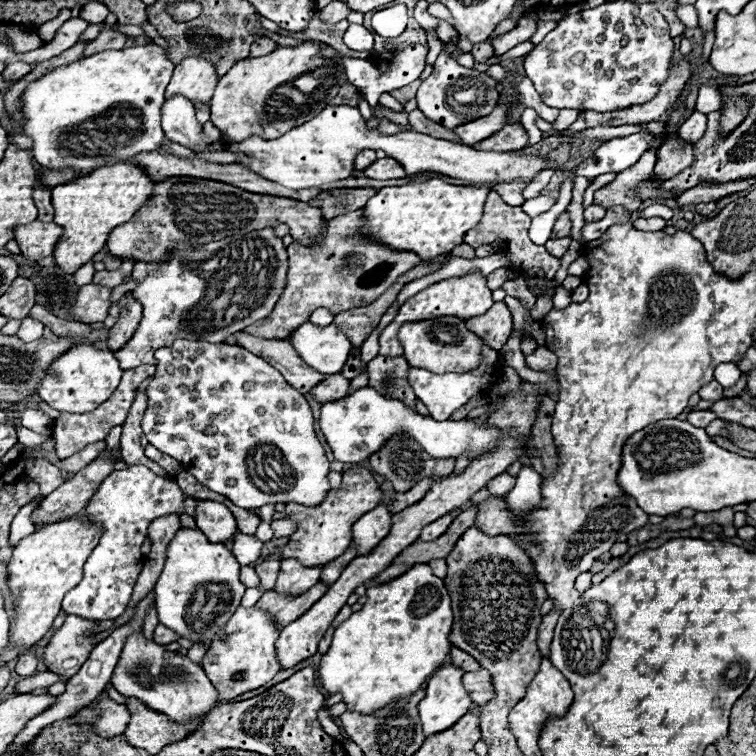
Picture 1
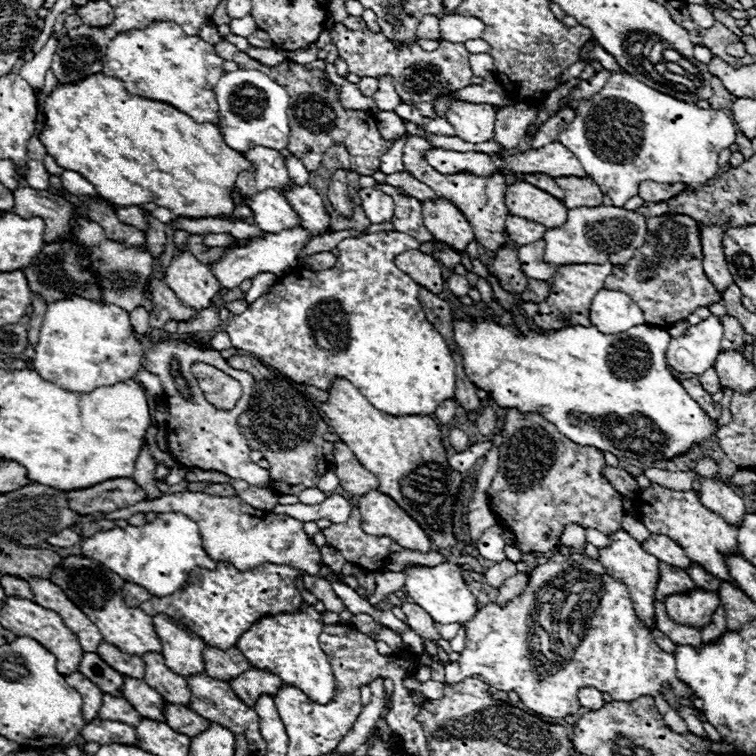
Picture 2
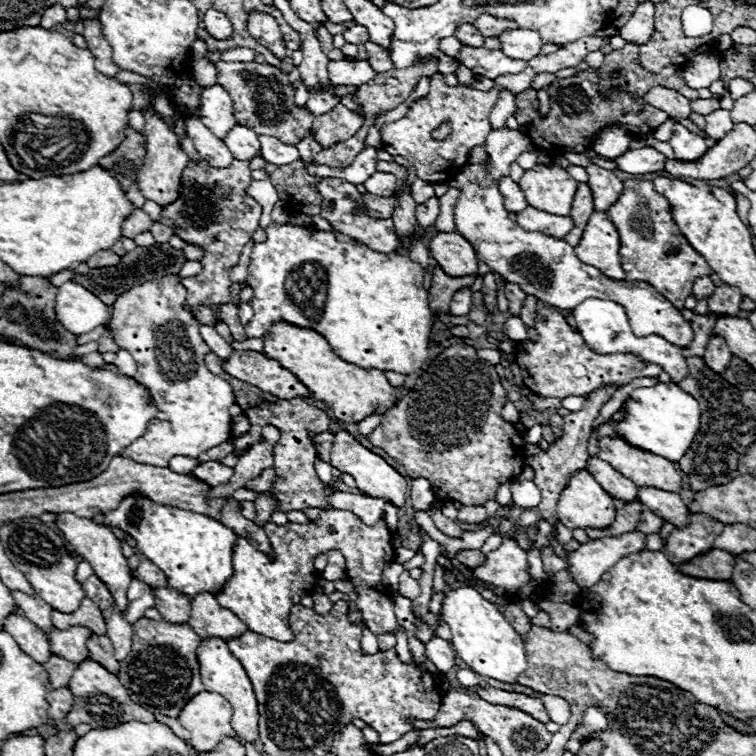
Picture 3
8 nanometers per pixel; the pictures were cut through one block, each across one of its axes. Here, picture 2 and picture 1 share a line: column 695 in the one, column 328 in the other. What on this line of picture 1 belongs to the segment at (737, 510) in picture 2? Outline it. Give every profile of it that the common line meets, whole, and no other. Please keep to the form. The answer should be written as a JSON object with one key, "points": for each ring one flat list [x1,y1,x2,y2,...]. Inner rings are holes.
{"points":[[174,338,174,342,170,346,156,350,156,360,158,360,156,374,150,378,150,384,146,388,148,408,146,408,144,420,142,420,142,430,144,430,144,434,152,446,156,446,160,452,176,458,184,466,190,466,188,472,200,484,208,486,210,490,214,490,218,494,224,494,236,506,246,508,246,510,254,510,254,508,260,508,264,504,278,504,278,502,284,502,284,504,286,502,298,502,304,506,318,506,324,500,324,494,330,490,330,484,326,480,326,474,330,472,330,462,324,454,324,448,320,446,320,442,316,438,312,410,310,410,304,394,298,392,296,388,292,388,274,366,270,366,266,360,254,356,252,352,248,352,242,346,234,346,234,344,226,344,226,342,212,344,206,340,188,340,188,338]]}

